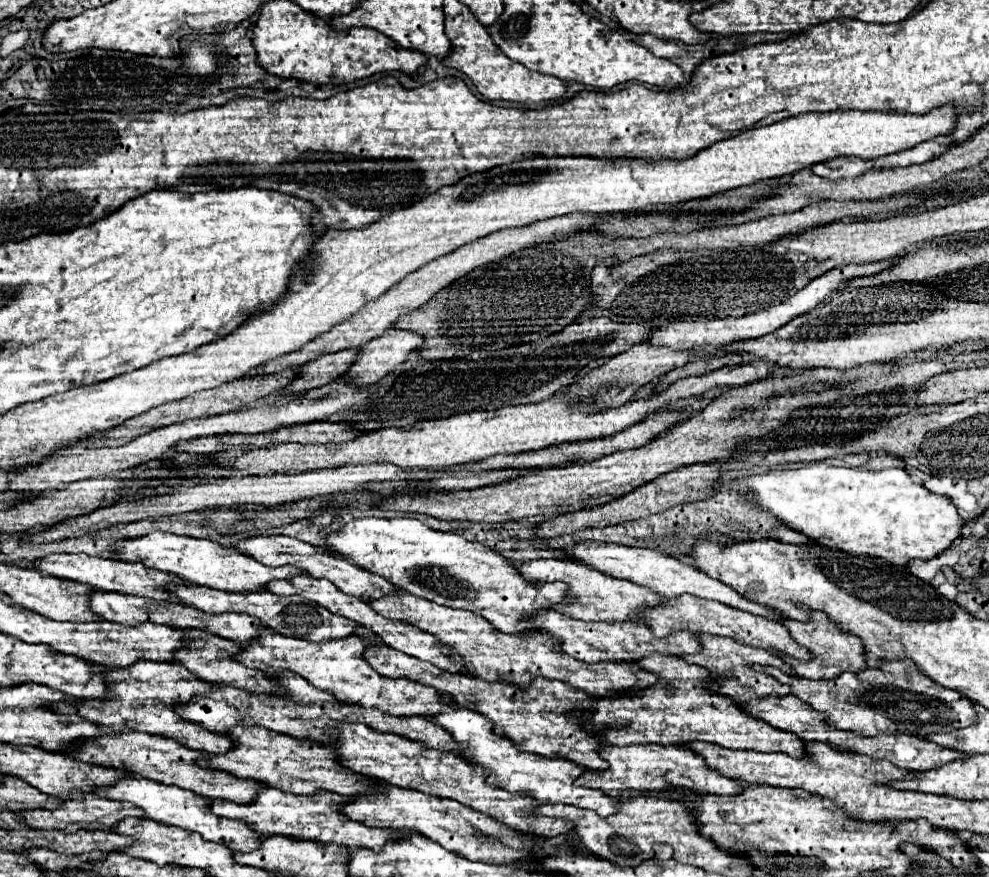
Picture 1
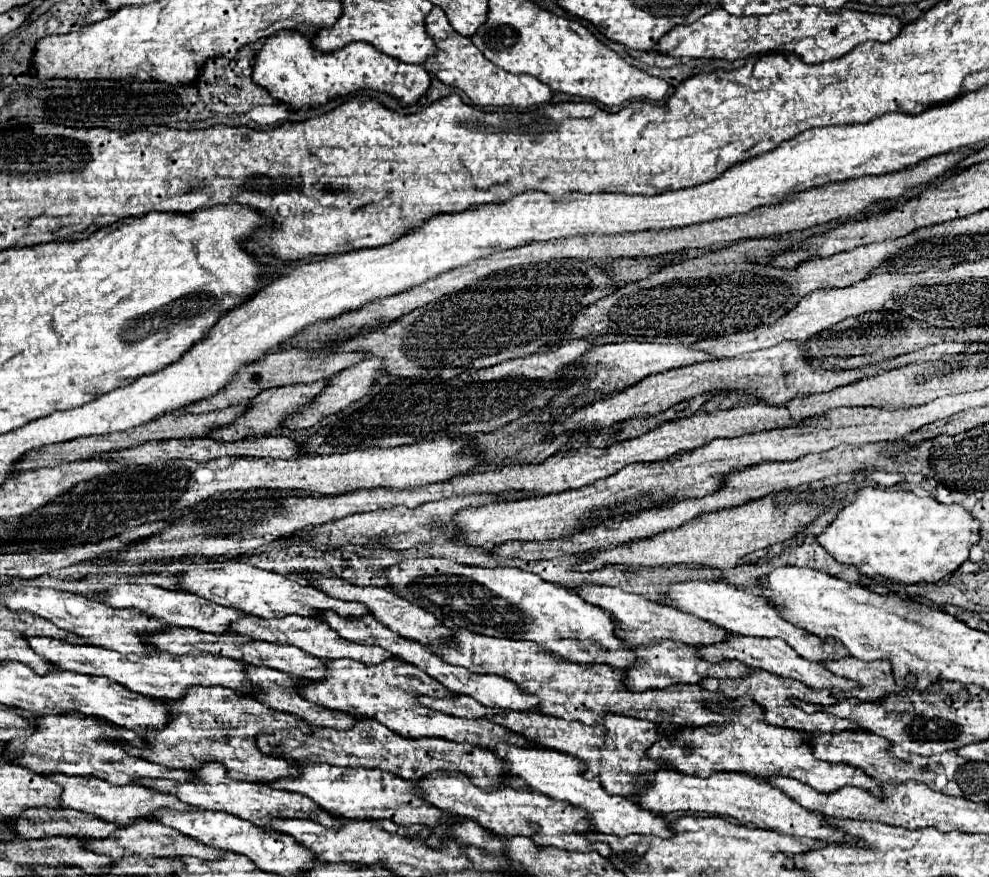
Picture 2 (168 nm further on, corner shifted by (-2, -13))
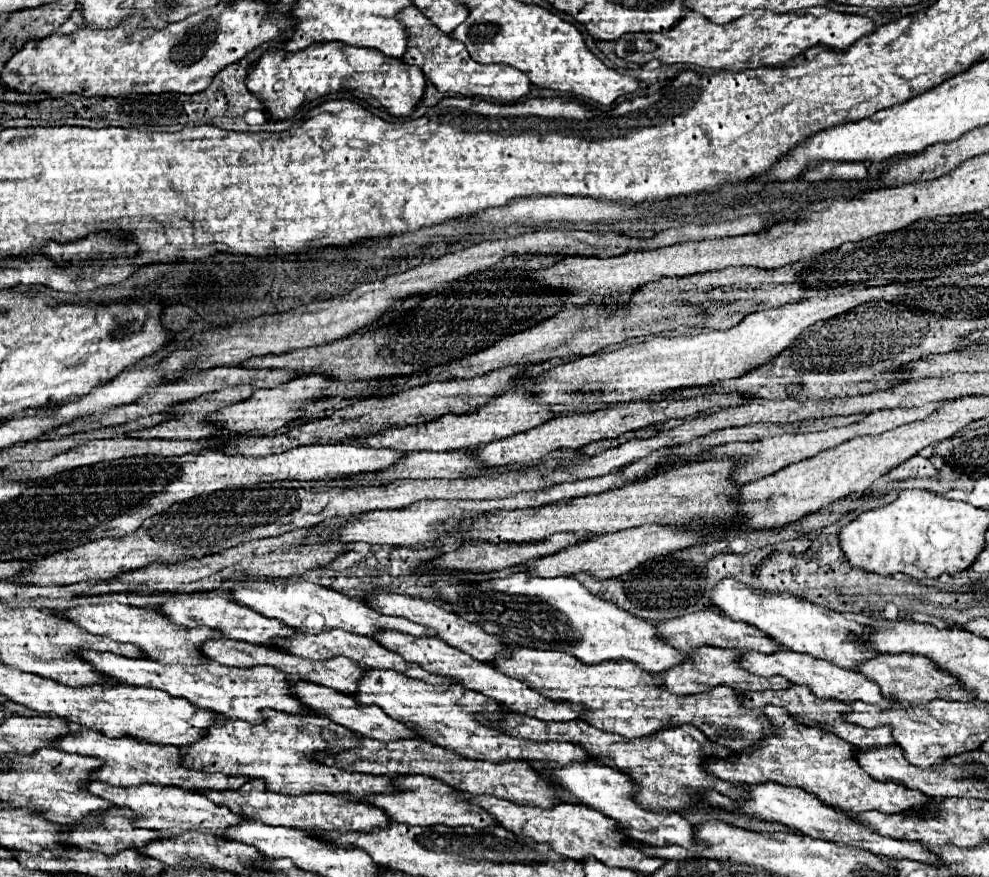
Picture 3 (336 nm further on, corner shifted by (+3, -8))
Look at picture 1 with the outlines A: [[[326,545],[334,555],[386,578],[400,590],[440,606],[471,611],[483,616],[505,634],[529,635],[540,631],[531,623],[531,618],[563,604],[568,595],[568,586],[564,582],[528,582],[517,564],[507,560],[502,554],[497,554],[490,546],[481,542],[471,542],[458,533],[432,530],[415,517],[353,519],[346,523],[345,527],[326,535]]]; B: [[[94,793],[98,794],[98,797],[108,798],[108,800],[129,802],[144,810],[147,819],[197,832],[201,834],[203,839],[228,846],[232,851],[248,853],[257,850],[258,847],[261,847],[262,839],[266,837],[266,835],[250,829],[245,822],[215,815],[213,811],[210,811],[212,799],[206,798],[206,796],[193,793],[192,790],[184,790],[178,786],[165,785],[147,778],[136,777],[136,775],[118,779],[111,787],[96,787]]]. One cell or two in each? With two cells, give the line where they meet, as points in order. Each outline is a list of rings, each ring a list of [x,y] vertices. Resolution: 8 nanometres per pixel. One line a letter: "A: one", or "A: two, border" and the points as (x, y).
A: one
B: one

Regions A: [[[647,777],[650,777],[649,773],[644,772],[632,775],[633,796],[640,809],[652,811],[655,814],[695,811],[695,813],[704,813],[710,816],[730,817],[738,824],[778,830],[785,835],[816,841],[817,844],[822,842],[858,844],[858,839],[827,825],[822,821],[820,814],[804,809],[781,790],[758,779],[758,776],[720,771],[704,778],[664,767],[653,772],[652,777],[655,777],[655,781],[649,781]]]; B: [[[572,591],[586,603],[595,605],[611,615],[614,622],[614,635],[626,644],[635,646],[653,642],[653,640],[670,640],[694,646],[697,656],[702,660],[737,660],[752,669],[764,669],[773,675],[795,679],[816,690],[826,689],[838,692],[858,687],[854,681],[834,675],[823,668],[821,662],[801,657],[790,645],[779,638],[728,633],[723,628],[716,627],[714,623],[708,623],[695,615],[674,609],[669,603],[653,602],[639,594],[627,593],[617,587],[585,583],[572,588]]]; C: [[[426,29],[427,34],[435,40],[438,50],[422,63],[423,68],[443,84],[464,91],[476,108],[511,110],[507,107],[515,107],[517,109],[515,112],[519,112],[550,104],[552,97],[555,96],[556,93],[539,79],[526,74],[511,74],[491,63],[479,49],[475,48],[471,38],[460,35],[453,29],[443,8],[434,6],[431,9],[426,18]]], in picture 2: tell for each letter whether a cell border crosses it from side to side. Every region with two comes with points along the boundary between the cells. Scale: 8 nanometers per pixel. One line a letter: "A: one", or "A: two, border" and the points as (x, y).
A: one
B: two, border (728, 633), (722, 640), (694, 646)
C: one

